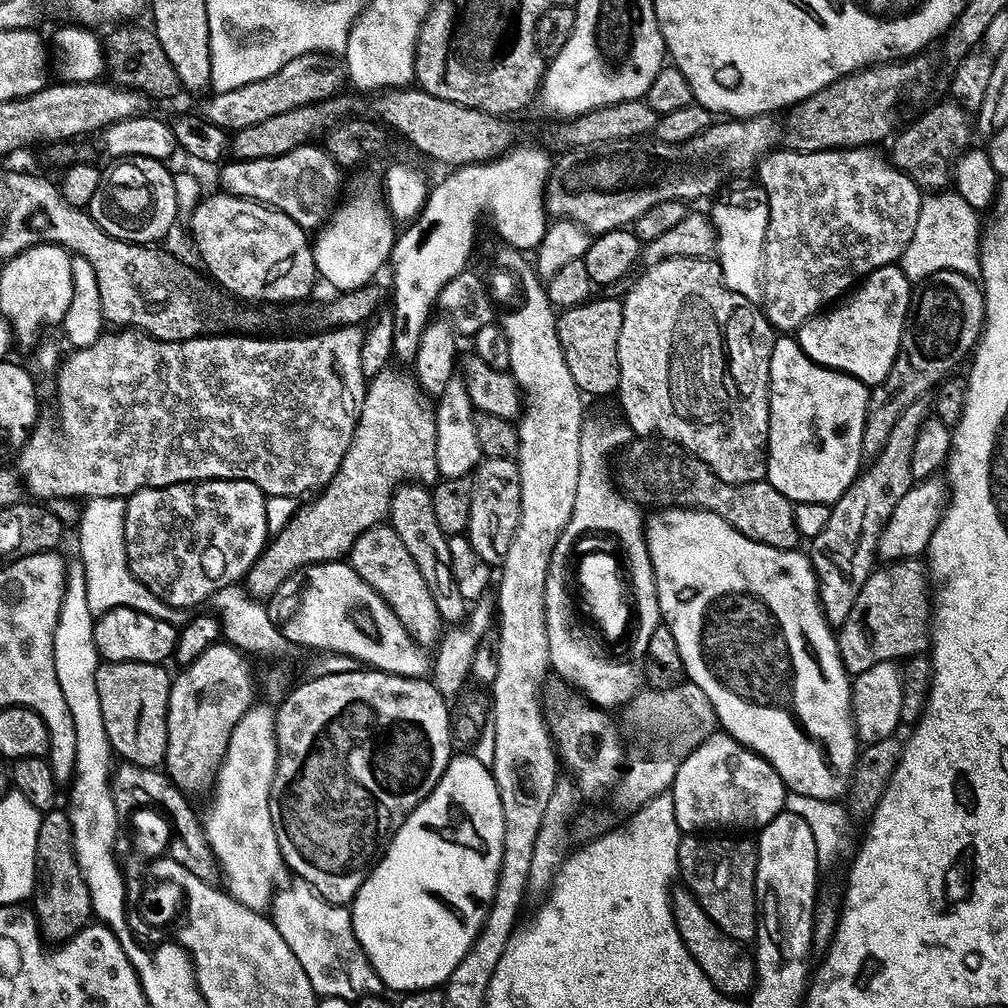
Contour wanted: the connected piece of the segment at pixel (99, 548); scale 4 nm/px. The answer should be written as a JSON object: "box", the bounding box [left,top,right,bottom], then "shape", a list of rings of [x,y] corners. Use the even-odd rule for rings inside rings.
{"box":[80,496,181,621],"shape":[[[93,496],[96,504],[92,508],[82,508],[80,515],[80,560],[84,580],[88,583],[88,605],[93,614],[106,613],[112,608],[133,608],[139,612],[149,612],[163,620],[179,621],[181,609],[163,604],[158,597],[136,581],[128,569],[128,552],[124,548],[124,515],[126,505],[120,508],[116,504],[119,496],[98,498]]]}

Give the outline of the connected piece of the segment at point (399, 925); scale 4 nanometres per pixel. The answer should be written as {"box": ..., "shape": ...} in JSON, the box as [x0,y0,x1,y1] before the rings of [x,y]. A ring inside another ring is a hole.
{"box":[350,754,504,994],"shape":[[[456,754],[448,761],[448,768],[442,774],[440,781],[434,786],[434,790],[404,819],[404,824],[393,835],[386,851],[377,859],[350,905],[353,932],[361,944],[361,950],[364,951],[365,956],[371,962],[373,970],[380,978],[381,985],[385,989],[393,988],[396,994],[419,992],[422,988],[440,988],[447,985],[450,974],[459,966],[462,958],[470,950],[470,946],[475,943],[476,937],[480,935],[487,918],[489,904],[491,904],[495,894],[496,881],[499,878],[504,852],[502,798],[499,797],[499,788],[495,784],[491,767],[485,761],[483,764],[478,757],[472,755]],[[416,880],[420,880],[420,896],[404,896],[415,886]]]}

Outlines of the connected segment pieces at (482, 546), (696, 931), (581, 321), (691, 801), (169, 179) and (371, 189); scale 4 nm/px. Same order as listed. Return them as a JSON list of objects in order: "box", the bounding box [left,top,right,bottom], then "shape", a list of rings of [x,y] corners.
[{"box":[467,458,522,566],"shape":[[[484,458],[476,465],[470,502],[470,522],[467,537],[472,548],[486,563],[500,566],[515,538],[520,522],[522,486],[519,482],[519,466],[515,459]]]},{"box":[672,890,756,998],"shape":[[[687,890],[675,893],[672,904],[672,915],[676,919],[676,929],[686,946],[686,950],[698,962],[698,966],[706,974],[706,978],[716,987],[716,991],[725,996],[744,998],[752,992],[756,982],[756,970],[753,957],[744,952],[739,943],[726,935],[708,916],[704,907],[696,901],[696,897]]]},{"box":[557,298,624,397],"shape":[[[589,298],[583,304],[563,309],[557,315],[558,339],[574,382],[585,397],[608,396],[620,387],[618,334],[622,330],[624,305],[617,300]]]},{"box":[670,730,786,834],"shape":[[[723,730],[713,732],[680,763],[670,791],[684,834],[744,827],[756,830],[786,808],[786,789],[774,766]]]},{"box":[86,156,178,245],"shape":[[[129,156],[115,161],[116,164],[101,179],[86,211],[114,238],[127,244],[159,245],[160,239],[178,221],[174,172],[163,160],[150,157]]]},{"box":[312,180,398,292],"shape":[[[360,180],[352,197],[341,203],[328,217],[326,223],[315,233],[312,253],[321,281],[333,284],[340,292],[349,292],[373,283],[380,264],[387,265],[392,254],[392,244],[398,232],[389,213],[388,205],[381,199],[382,192],[372,180]]]}]

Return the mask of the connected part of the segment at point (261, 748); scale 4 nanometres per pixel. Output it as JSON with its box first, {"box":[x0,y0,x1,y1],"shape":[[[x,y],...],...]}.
{"box":[202,706,290,910],"shape":[[[253,706],[232,732],[228,753],[214,781],[212,805],[202,812],[202,823],[211,855],[220,859],[228,895],[245,907],[257,910],[267,909],[272,904],[278,888],[276,884],[290,876],[270,814],[275,773],[276,717],[272,708]]]}

